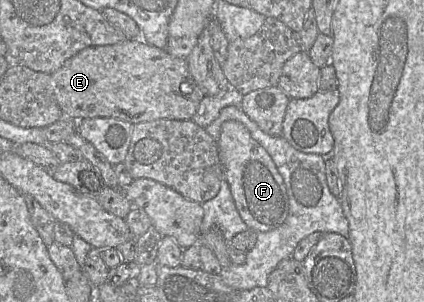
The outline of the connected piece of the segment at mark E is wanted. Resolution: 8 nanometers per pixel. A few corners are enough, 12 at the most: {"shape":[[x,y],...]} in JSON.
{"shape":[[141,38],[51,74],[63,116],[191,120],[187,59]]}

